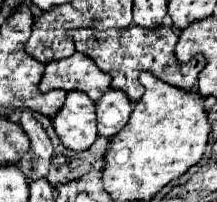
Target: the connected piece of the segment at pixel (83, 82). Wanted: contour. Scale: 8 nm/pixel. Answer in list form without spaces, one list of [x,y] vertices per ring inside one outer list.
[[[72,54],[72,58],[64,58],[60,62],[50,62],[40,80],[40,92],[50,90],[80,90],[88,94],[94,102],[110,88],[108,74],[100,72],[100,68],[84,54]]]

